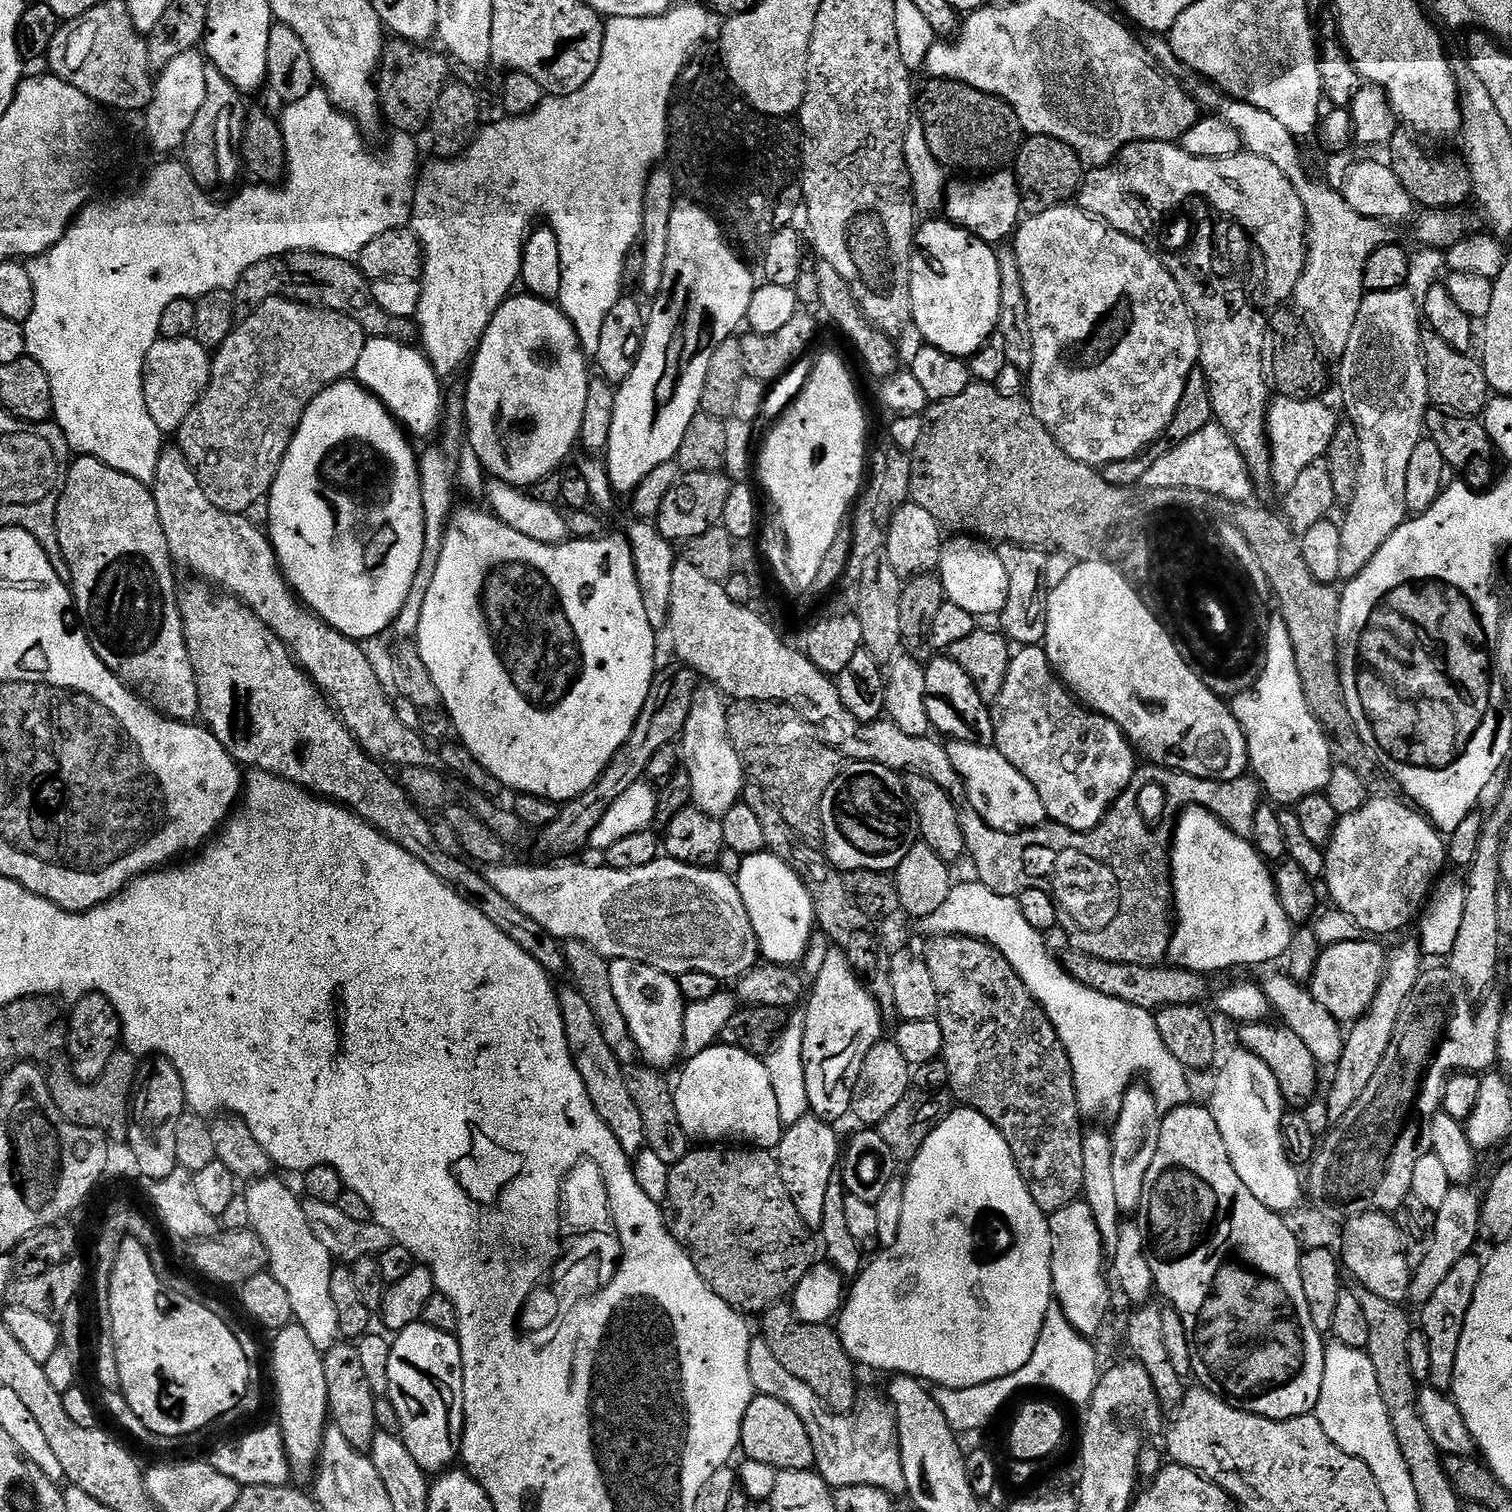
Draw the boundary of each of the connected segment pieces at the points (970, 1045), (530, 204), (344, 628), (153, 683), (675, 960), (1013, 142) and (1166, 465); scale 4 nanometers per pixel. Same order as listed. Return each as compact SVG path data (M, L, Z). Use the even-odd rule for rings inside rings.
M932 936L929 941L928 949L923 949L922 955L930 966L930 974L934 977L934 986L938 989L936 1019L942 1026L942 1038L944 1039L942 1059L944 1065L948 1067L948 1088L951 1095L963 1107L973 1108L975 1112L980 1112L1002 1134L1002 1138L1006 1138L1006 1142L1010 1146L1010 1154L1014 1154L1014 1162L1026 1182L1026 1190L1030 1190L1030 1198L1034 1198L1034 1202L1038 1202L1038 1206L1045 1214L1062 1210L1062 1206L1070 1206L1070 1202L1081 1199L1084 1191L1082 1142L1086 1135L1086 1128L1080 1125L1082 1113L1076 1097L1076 1083L1070 1066L1070 1058L1050 1022L1050 1018L1040 1009L1039 1004L1030 994L1030 990L1026 990L1026 986L1022 982L1022 978L1018 978L1014 966L1010 966L1010 962L1006 962L1003 954L997 948L992 947L987 940L975 940L973 936Z
M677 3L675 8L664 12L660 16L650 18L618 18L611 17L604 25L604 41L602 42L602 58L598 58L598 70L578 90L569 96L553 96L540 101L540 105L527 112L524 116L508 116L497 124L485 123L477 132L475 140L468 146L468 151L463 156L455 158L436 158L433 164L423 165L418 179L414 184L412 194L412 218L410 227L413 234L420 239L424 251L424 263L420 273L420 297L416 303L414 323L418 329L418 344L422 349L436 375L441 378L452 376L460 367L467 365L476 354L476 348L484 337L484 331L490 326L494 314L508 299L517 287L522 266L524 242L528 238L530 229L537 223L539 216L545 216L547 227L554 230L558 238L558 246L562 254L562 290L558 297L560 309L570 318L574 330L578 334L580 349L585 357L594 358L598 354L598 341L602 335L602 326L606 322L606 314L617 302L622 299L622 274L626 254L637 247L642 236L644 223L642 222L642 206L644 205L644 191L648 177L654 169L665 159L668 150L668 105L672 103L672 94L676 86L676 79L680 77L681 62L686 62L689 56L697 51L695 49L704 40L708 32L707 7L699 8L696 4Z
M355 379L339 380L337 384L330 384L324 388L322 394L318 394L318 398L310 402L306 414L302 414L302 422L290 442L276 480L272 483L272 490L266 497L266 535L272 541L272 548L276 551L276 559L280 561L280 570L288 579L288 585L300 597L300 602L305 608L322 617L343 636L357 642L372 640L391 629L410 594L414 576L418 574L423 552L423 508L418 452L412 449L411 443L413 444L413 441L406 435L405 429L396 423L395 416L385 408L379 398L366 391L361 384L357 384Z
M77 455L69 463L68 477L64 479L64 489L60 492L60 501L56 511L56 525L58 526L58 542L62 546L62 554L70 566L72 575L70 587L74 607L81 617L88 616L86 631L89 640L92 641L92 649L98 654L100 661L107 666L123 684L132 689L149 708L159 712L161 716L167 716L169 720L192 722L200 716L200 703L198 702L198 682L194 678L194 666L190 662L190 654L186 650L186 638L184 637L184 620L180 617L180 601L178 599L178 587L176 588L176 576L172 573L174 561L166 534L160 525L158 518L158 506L152 497L152 489L147 484L138 482L138 478L130 478L130 474L122 474L106 462L102 462L93 456Z
M657 858L646 866L627 868L626 870L618 870L617 868L607 866L599 867L591 868L588 864L560 864L557 868L531 868L530 865L524 864L519 868L516 864L505 862L489 867L486 875L490 886L494 886L494 890L498 890L498 894L502 894L505 898L510 898L510 902L514 902L518 906L518 910L522 910L522 914L530 914L530 918L534 918L534 922L538 922L538 926L545 928L557 940L561 942L566 940L586 942L586 946L598 950L598 954L602 954L605 960L609 962L613 960L642 962L677 978L682 974L690 974L691 972L714 974L714 978L721 982L727 982L727 980L735 982L740 977L746 975L751 968L757 967L758 961L761 959L760 943L754 934L754 926L750 922L750 914L746 914L746 906L742 902L742 894L738 890L735 879L729 873L713 870L708 866L683 864L677 860L667 858Z
M929 79L924 93L918 96L918 119L922 122L922 130L926 134L926 146L930 146L930 154L945 170L961 168L964 174L991 174L1004 170L1015 161L1020 153L1020 146L1026 139L1026 133L1020 127L1018 114L1005 100L991 92L983 92L960 80Z
M1215 422L1206 425L1194 438L1186 438L1186 442L1175 445L1173 452L1164 452L1153 459L1152 465L1146 470L1142 481L1145 489L1149 488L1183 488L1189 493L1208 493L1231 501L1240 506L1252 496L1254 481L1248 475L1248 468L1235 442L1221 424ZM1192 491L1192 492L1191 492Z

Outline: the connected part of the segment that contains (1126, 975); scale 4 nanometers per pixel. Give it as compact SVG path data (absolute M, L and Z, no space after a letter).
M1068 950L1068 953L1062 956L1062 963L1075 980L1082 982L1090 990L1106 994L1110 998L1118 998L1122 1002L1130 1002L1130 1006L1149 1010L1182 1004L1200 1004L1208 992L1208 984L1204 981L1207 979L1201 973L1175 966L1138 966L1106 962L1102 958L1094 958L1090 954L1075 950Z

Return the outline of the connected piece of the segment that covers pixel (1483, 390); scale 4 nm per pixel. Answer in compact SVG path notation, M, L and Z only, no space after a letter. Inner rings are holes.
M1428 330L1420 341L1424 351L1424 365L1428 375L1428 398L1435 407L1458 416L1479 417L1490 399L1488 379L1483 363L1471 360L1467 351L1454 350L1437 332Z

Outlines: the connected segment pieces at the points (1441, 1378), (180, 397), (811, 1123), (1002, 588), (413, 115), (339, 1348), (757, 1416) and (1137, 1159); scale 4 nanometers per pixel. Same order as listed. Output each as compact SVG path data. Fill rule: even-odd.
M1476 1254L1463 1256L1450 1269L1450 1274L1434 1290L1431 1298L1419 1309L1418 1328L1423 1332L1430 1346L1430 1374L1427 1383L1433 1388L1448 1390L1452 1387L1454 1362L1458 1358L1458 1342L1462 1342L1462 1326L1466 1322L1466 1314L1470 1310L1470 1302L1474 1302L1474 1290L1478 1290L1478 1282L1482 1278L1484 1260Z
M192 336L177 340L156 341L144 363L144 397L146 410L154 418L154 426L162 434L179 433L180 424L199 402L212 376L212 356L209 349L201 346Z
M811 1114L803 1116L798 1122L787 1125L784 1136L780 1139L779 1148L774 1155L780 1163L782 1182L786 1182L786 1190L802 1218L802 1222L810 1230L819 1230L822 1226L822 1214L826 1206L826 1190L830 1187L830 1178L837 1175L838 1165L842 1159L842 1140L836 1137L836 1132L827 1120L820 1120Z
M972 538L952 539L945 543L944 556L938 569L947 603L962 606L962 610L970 610L970 614L977 618L995 617L1004 608L1008 597L1006 566L1002 566L995 551L988 549L991 547Z
M392 38L385 43L384 52L380 55L378 79L375 81L376 95L383 119L388 119L396 127L397 133L417 134L423 128L425 131L442 90L450 83L449 57L430 49L428 46L414 45L409 40Z
M337 1342L323 1353L323 1358L331 1423L338 1430L342 1430L350 1446L361 1450L371 1449L372 1439L378 1431L374 1418L374 1402L377 1396L370 1390L370 1382L366 1382L366 1373L362 1361L358 1359L356 1344Z
M753 1395L750 1406L746 1406L746 1414L742 1418L739 1451L747 1459L754 1462L766 1462L766 1466L785 1472L786 1470L809 1470L815 1465L814 1446L810 1442L810 1434L806 1434L806 1426L802 1426L802 1418L786 1406L786 1402L778 1402L778 1398Z
M1133 1083L1122 1098L1120 1113L1114 1118L1113 1124L1116 1125L1110 1128L1114 1154L1112 1180L1121 1214L1136 1214L1140 1211L1142 1186L1146 1186L1146 1173L1154 1163L1154 1154L1158 1150L1161 1119L1162 1113L1152 1091L1143 1083Z

